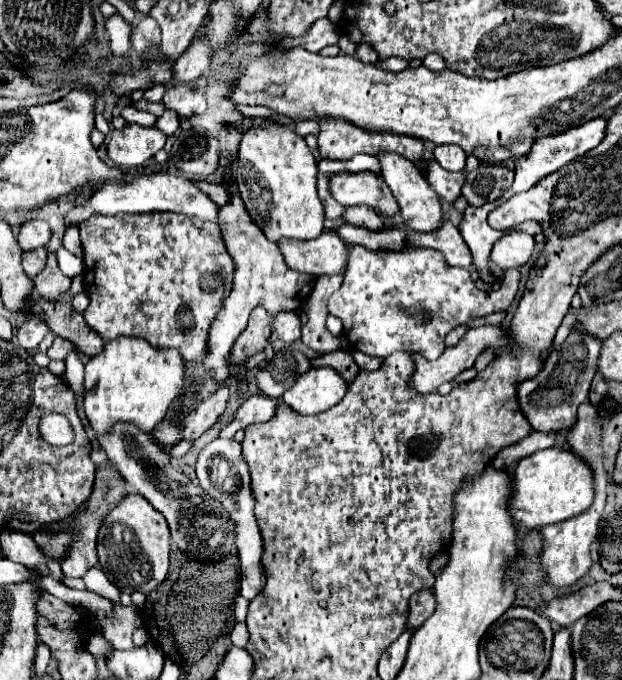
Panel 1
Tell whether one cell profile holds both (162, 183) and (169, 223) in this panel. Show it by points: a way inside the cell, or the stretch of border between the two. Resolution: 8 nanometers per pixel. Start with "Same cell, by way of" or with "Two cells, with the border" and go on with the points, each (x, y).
Two cells, with the border (88, 220), (90, 219), (90, 216), (95, 215), (112, 217), (120, 214), (124, 215), (127, 213), (150, 212), (171, 212), (186, 215), (190, 218)

